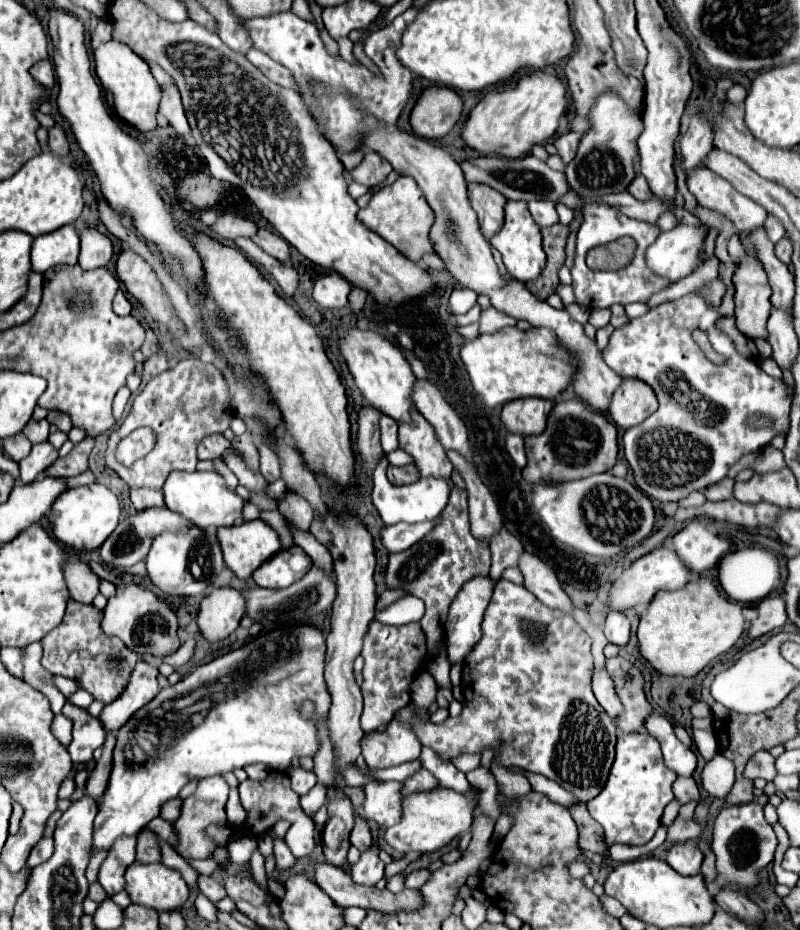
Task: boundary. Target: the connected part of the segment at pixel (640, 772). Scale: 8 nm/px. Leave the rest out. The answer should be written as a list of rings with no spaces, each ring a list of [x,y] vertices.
[[[619,732],[617,756],[607,778],[605,788],[595,796],[587,808],[589,814],[605,828],[607,844],[631,844],[641,846],[649,842],[655,830],[661,826],[661,816],[665,806],[673,800],[671,786],[675,782],[675,772],[663,764],[661,748],[649,734],[623,734]]]

